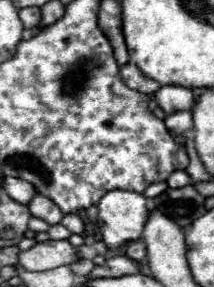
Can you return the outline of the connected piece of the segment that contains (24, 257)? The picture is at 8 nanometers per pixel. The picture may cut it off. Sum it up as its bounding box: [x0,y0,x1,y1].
[18,240,76,270]

